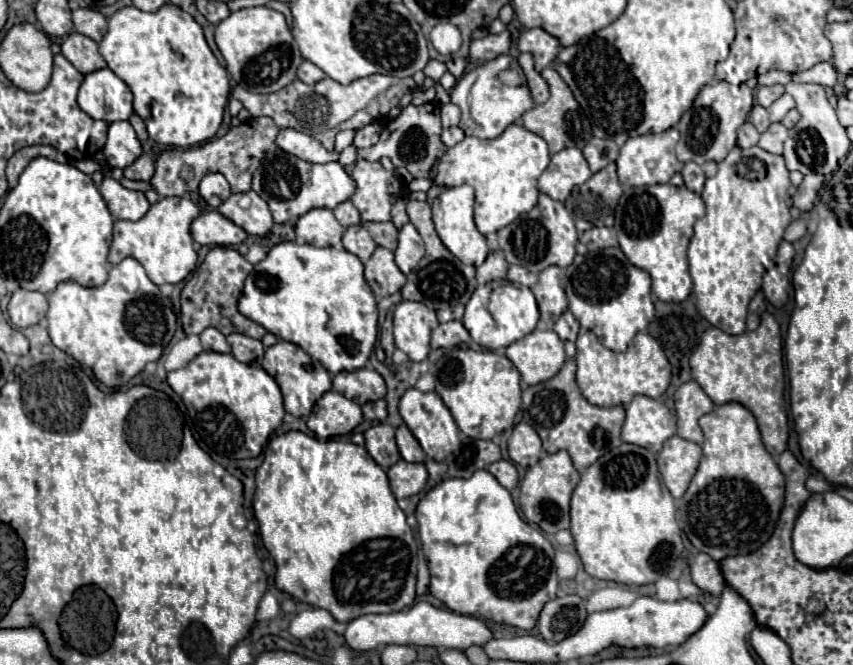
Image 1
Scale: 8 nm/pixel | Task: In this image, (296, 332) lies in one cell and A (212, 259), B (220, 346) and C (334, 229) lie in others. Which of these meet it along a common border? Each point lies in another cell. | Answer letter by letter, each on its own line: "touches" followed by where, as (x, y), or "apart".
A: touches (241, 312)
B: apart
C: touches (318, 246)

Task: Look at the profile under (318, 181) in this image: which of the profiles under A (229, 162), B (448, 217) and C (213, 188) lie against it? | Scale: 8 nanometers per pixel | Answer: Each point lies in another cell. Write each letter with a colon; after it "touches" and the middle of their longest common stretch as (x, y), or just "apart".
A: touches (259, 166)
B: apart
C: apart

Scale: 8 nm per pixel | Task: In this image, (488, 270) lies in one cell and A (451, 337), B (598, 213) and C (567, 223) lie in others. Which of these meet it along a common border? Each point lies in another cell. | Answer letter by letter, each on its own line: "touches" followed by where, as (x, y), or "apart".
A: apart
B: apart
C: touches (503, 255)

